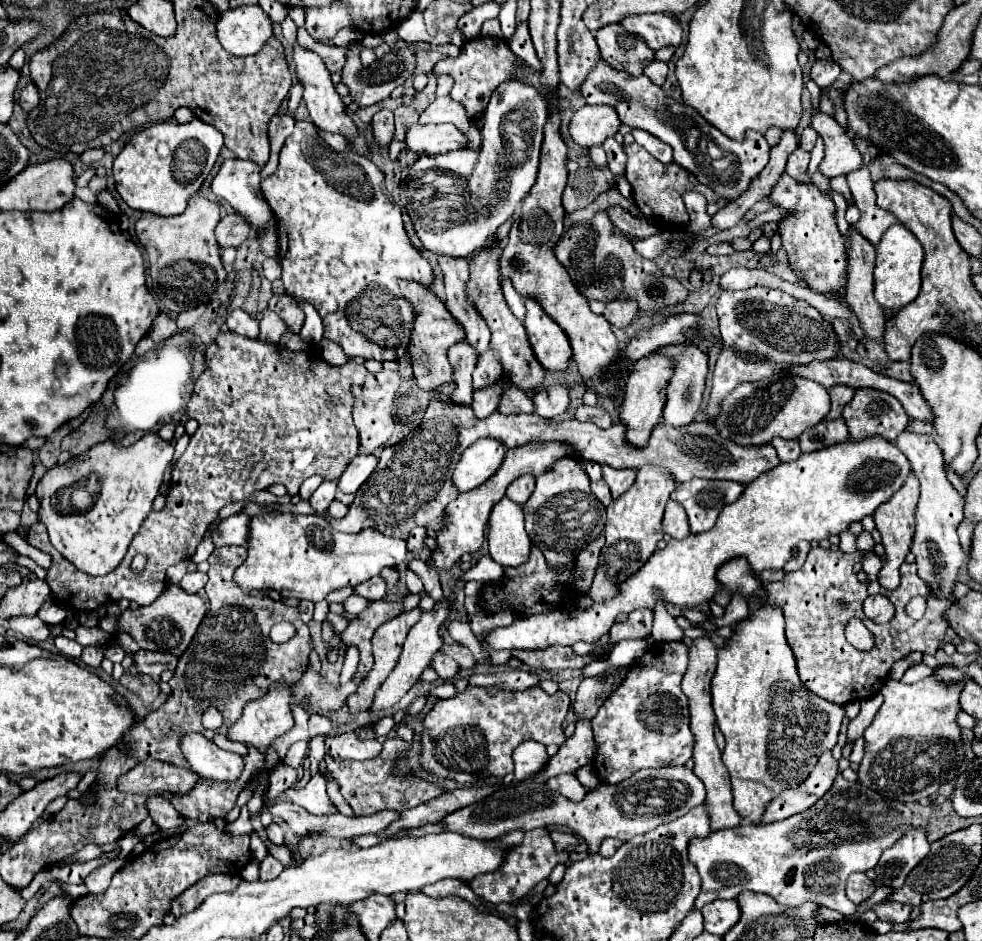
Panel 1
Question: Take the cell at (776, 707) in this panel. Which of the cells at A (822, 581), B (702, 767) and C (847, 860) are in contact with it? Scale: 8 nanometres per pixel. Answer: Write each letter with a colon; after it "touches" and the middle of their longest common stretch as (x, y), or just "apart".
A: touches (794, 655)
B: touches (731, 788)
C: touches (751, 822)

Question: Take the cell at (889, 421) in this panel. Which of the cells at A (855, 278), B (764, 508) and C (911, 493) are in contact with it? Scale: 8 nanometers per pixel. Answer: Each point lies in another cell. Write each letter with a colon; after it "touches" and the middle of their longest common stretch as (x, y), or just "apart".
A: apart
B: touches (873, 436)
C: apart

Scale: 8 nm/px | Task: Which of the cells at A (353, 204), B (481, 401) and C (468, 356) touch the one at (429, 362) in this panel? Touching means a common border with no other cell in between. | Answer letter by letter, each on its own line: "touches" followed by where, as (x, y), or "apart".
A: touches (411, 303)
B: apart
C: touches (448, 357)

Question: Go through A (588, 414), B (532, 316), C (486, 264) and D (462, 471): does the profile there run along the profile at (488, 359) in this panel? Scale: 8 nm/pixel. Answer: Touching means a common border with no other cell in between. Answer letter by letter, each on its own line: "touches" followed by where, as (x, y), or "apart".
A: apart
B: apart
C: touches (499, 359)
D: apart

